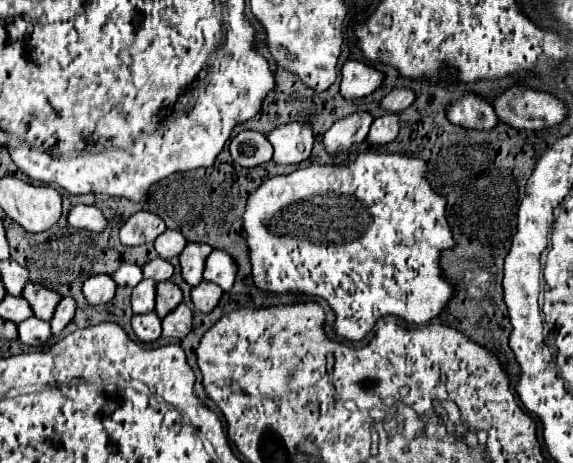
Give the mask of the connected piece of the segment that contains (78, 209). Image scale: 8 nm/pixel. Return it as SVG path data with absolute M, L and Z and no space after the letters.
M77 204L71 208L69 218L67 218L71 228L77 230L89 230L89 232L103 232L107 228L107 218L103 216L103 212L95 206L85 206L85 204Z

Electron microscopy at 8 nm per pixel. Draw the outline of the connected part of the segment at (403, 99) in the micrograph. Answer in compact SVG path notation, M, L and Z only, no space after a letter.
M395 88L381 100L381 108L385 108L387 112L401 112L407 106L411 106L413 100L415 100L415 92L413 90L409 90L409 88Z

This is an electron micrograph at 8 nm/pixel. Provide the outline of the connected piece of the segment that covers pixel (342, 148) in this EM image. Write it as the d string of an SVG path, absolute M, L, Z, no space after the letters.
M369 112L351 114L347 118L337 120L323 136L325 148L331 156L347 154L355 144L361 144L369 132L373 116Z

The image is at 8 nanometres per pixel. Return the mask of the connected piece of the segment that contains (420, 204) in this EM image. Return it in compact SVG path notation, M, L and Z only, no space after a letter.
M365 152L359 154L357 160L349 162L347 166L321 166L321 164L311 164L309 168L299 168L291 172L289 176L273 176L265 180L247 200L247 212L243 216L245 224L245 236L249 244L249 254L251 254L251 264L253 264L253 282L257 288L273 292L273 294L285 294L285 292L301 292L309 296L321 296L323 300L329 302L329 306L335 310L337 320L335 320L335 330L339 336L347 340L361 340L373 326L375 322L385 316L393 314L399 318L405 318L407 322L429 322L433 316L437 316L447 300L451 298L453 290L451 284L447 284L441 278L439 270L439 252L445 248L453 246L451 238L451 228L445 218L445 198L439 196L427 182L425 178L425 168L421 160L413 160L409 156L399 156L399 154L373 154Z

